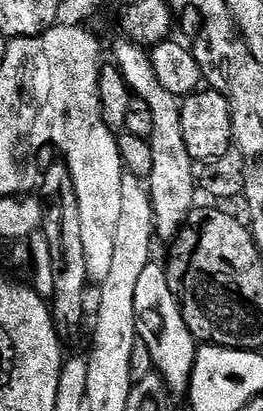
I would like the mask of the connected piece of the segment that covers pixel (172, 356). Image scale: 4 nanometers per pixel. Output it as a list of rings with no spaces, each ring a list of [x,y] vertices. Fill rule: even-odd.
[[[152,264],[141,272],[137,279],[137,292],[133,292],[133,312],[135,313],[135,336],[140,347],[147,349],[151,357],[154,373],[163,379],[168,395],[186,395],[191,383],[191,372],[195,363],[197,343],[187,331],[179,306],[167,283],[164,267]]]

